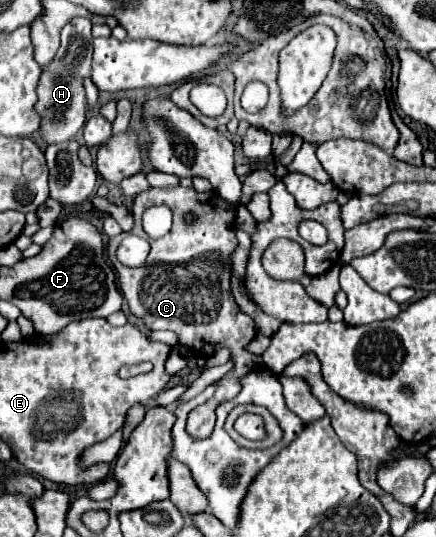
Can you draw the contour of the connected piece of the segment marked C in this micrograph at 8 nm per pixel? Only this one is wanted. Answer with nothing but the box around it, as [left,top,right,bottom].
[108,186,260,406]

